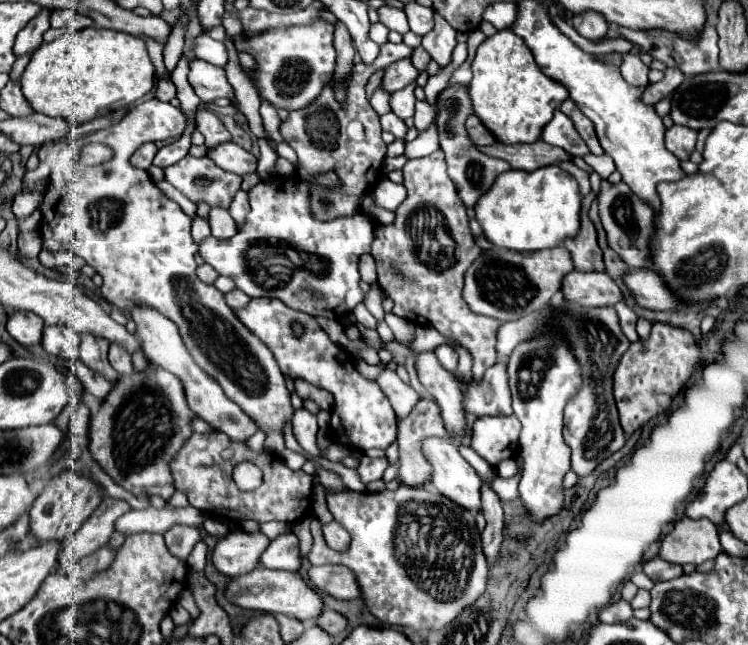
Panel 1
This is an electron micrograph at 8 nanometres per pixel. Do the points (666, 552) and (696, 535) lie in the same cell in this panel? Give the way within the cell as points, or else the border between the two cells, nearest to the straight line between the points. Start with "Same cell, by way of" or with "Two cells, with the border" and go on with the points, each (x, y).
Same cell, by way of (685, 551)

